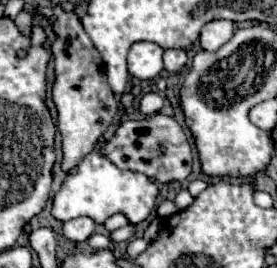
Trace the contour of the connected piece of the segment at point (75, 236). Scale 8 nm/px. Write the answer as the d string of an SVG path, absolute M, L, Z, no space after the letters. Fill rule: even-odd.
M74 218L64 222L64 236L72 242L86 242L94 234L96 224L90 218Z

